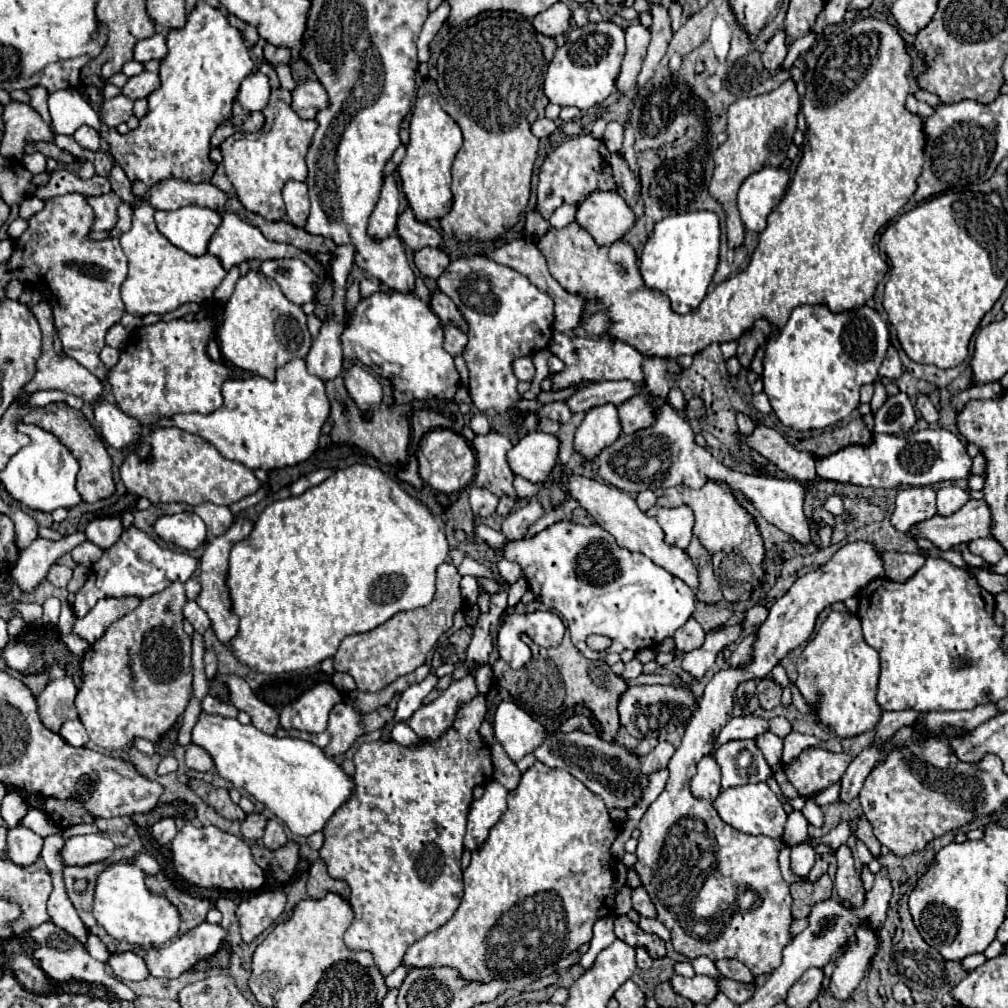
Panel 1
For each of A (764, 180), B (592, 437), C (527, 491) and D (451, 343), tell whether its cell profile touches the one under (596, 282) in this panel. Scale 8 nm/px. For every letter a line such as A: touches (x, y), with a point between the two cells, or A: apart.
A: touches (775, 206)
B: apart
C: apart
D: apart

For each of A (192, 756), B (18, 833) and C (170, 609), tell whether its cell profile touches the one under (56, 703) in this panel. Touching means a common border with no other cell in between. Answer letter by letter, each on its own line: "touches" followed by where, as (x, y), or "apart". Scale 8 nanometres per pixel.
A: apart
B: apart
C: touches (74, 703)

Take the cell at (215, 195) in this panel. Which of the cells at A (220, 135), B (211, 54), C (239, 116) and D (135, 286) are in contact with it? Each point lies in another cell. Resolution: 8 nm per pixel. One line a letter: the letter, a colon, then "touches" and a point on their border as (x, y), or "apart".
A: apart
B: touches (180, 179)
C: apart
D: touches (150, 206)

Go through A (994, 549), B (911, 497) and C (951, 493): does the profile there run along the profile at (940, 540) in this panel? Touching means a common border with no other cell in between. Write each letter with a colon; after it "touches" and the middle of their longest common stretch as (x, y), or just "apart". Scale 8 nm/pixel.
A: touches (981, 537)
B: touches (924, 521)
C: touches (955, 512)

